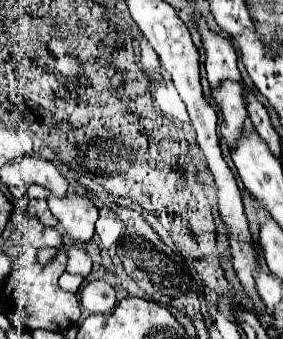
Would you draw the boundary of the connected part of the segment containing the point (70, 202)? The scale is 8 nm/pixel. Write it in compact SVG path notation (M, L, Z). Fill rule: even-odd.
M70 195L66 201L58 197L48 197L52 215L60 221L64 233L76 243L88 243L94 235L94 223L98 219L98 209L88 197Z

